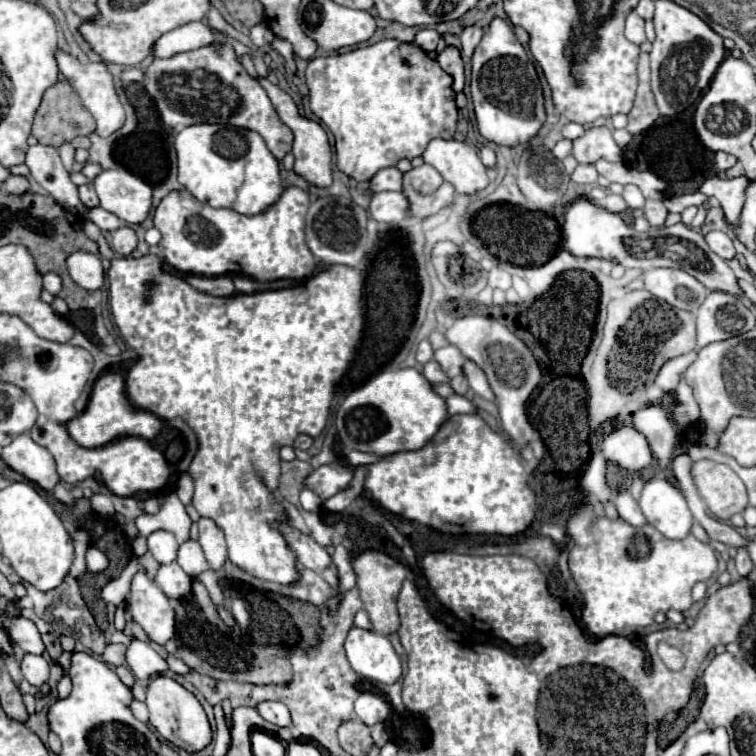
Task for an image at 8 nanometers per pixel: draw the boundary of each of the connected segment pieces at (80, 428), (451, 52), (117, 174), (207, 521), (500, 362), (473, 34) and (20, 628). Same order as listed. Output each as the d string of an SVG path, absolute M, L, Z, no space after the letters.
M109 371L95 381L85 412L81 412L77 418L73 418L67 424L67 430L77 444L81 444L85 448L99 448L99 446L105 446L107 442L111 442L115 438L123 438L123 436L141 436L141 438L153 442L161 430L161 420L141 408L135 408L125 394L123 376Z
M447 46L441 54L437 54L437 62L453 78L453 92L461 92L465 86L465 76L459 50L455 46Z
M103 170L101 174L95 176L93 186L99 196L99 206L111 214L115 214L119 220L127 224L141 224L149 210L151 210L151 186L139 186L145 184L141 178L129 174L127 170Z
M199 518L197 524L199 524L199 544L205 552L205 558L215 572L221 572L223 562L227 558L225 534L221 534L221 528L211 518Z
M477 314L457 318L453 326L445 328L445 340L457 346L467 360L481 366L481 370L487 374L487 380L495 394L495 404L499 408L499 420L503 430L511 436L513 442L525 448L535 436L535 430L527 420L527 400L541 380L541 370L529 348L497 320Z
M467 26L467 28L463 30L463 34L459 36L459 38L461 38L461 44L463 44L461 54L469 58L469 56L473 54L473 50L477 48L481 36L483 36L483 30L481 30L481 28L477 28L477 26Z
M3 616L3 626L9 630L11 640L17 646L21 646L25 652L29 652L29 654L43 654L45 652L45 644L41 640L41 634L31 620Z

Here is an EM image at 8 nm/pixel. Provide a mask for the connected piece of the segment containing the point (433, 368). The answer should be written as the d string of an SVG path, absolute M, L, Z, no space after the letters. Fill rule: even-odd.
M433 360L423 366L423 376L425 376L429 382L447 382L447 376L441 372L439 364L433 362Z

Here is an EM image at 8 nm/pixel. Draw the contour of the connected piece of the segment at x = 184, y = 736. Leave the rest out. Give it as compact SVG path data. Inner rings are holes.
M157 676L149 682L147 686L147 700L145 700L147 708L149 708L149 722L151 726L171 744L187 750L187 752L201 752L209 742L211 742L211 728L209 728L209 720L207 714L203 710L203 706L199 704L199 700L187 692L181 684L177 684L173 678L167 676Z

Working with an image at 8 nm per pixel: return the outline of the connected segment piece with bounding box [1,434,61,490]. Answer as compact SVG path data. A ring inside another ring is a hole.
M15 436L11 444L3 448L1 458L9 468L35 482L43 490L53 490L61 482L53 456L43 446L37 446L31 436Z

